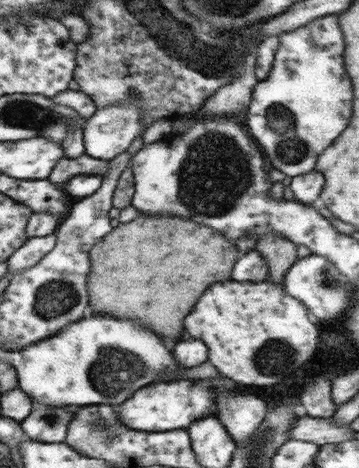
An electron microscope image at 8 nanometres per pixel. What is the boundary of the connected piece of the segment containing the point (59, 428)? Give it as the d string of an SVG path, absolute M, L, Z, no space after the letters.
M34 402L33 412L22 422L23 430L37 442L65 443L76 407L57 408Z

